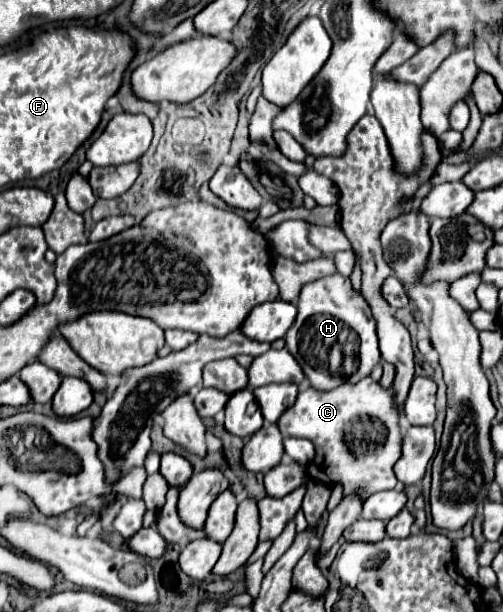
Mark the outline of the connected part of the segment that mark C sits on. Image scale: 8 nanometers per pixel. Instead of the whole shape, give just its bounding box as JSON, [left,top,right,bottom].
[280,376,402,498]

